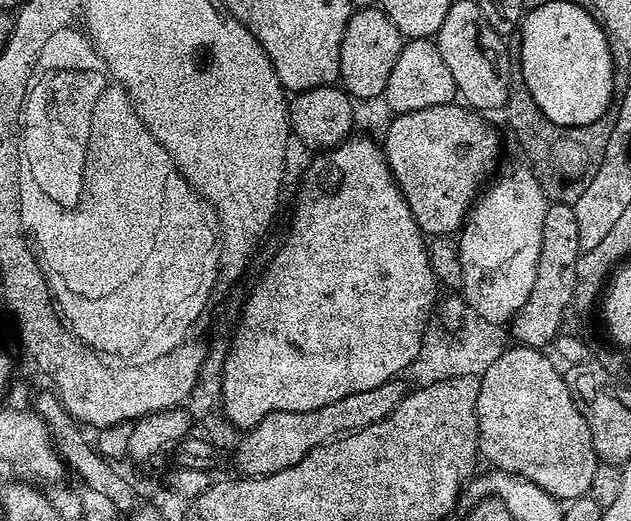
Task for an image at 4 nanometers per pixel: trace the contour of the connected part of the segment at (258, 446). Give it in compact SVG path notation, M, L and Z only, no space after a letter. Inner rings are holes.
M395 379L386 381L380 387L372 387L372 391L356 391L356 395L348 395L316 411L272 411L264 415L264 419L260 419L254 429L245 430L241 434L242 442L234 453L234 465L242 477L267 477L276 471L284 471L300 463L308 451L324 447L355 429L380 423L380 419L394 412L407 392L408 386L402 379Z

